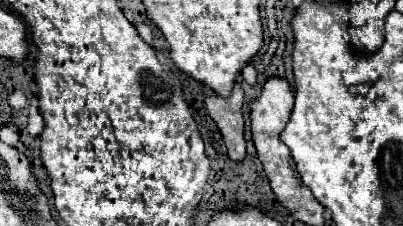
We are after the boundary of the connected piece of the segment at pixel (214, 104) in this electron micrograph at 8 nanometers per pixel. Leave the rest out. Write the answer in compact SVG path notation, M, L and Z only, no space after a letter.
M238 83L232 85L232 93L228 97L212 93L204 99L210 117L216 121L224 137L224 143L228 147L228 157L232 157L232 161L242 161L246 155L242 103L244 103L244 91Z

